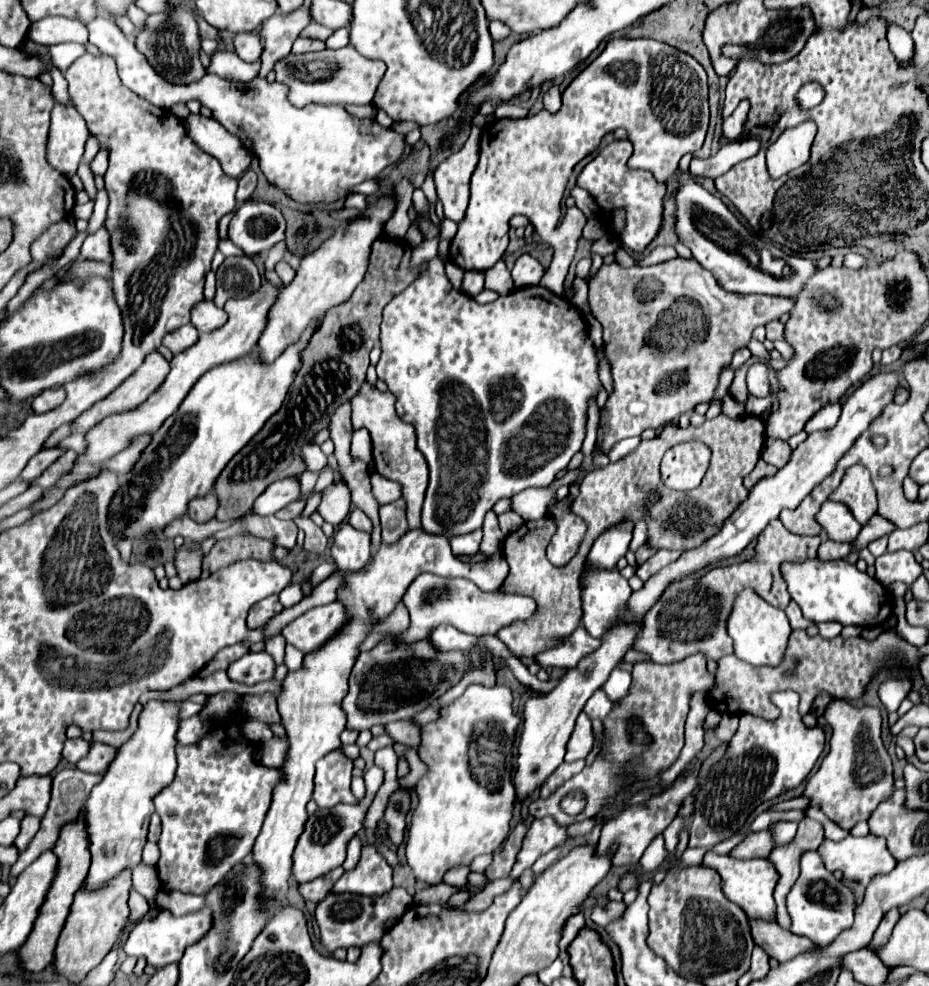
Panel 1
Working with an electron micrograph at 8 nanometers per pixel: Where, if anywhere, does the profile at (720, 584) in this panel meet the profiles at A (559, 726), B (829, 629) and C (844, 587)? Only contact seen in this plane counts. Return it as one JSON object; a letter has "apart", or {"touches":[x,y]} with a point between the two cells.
{"A":{"touches":[638,632]},"B":"apart","C":{"touches":[782,574]}}

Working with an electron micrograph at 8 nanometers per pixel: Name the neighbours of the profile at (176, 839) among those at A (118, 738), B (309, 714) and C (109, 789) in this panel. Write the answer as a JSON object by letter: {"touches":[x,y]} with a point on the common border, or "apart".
{"A":"apart","B":{"touches":[268,808]},"C":{"touches":[170,782]}}

